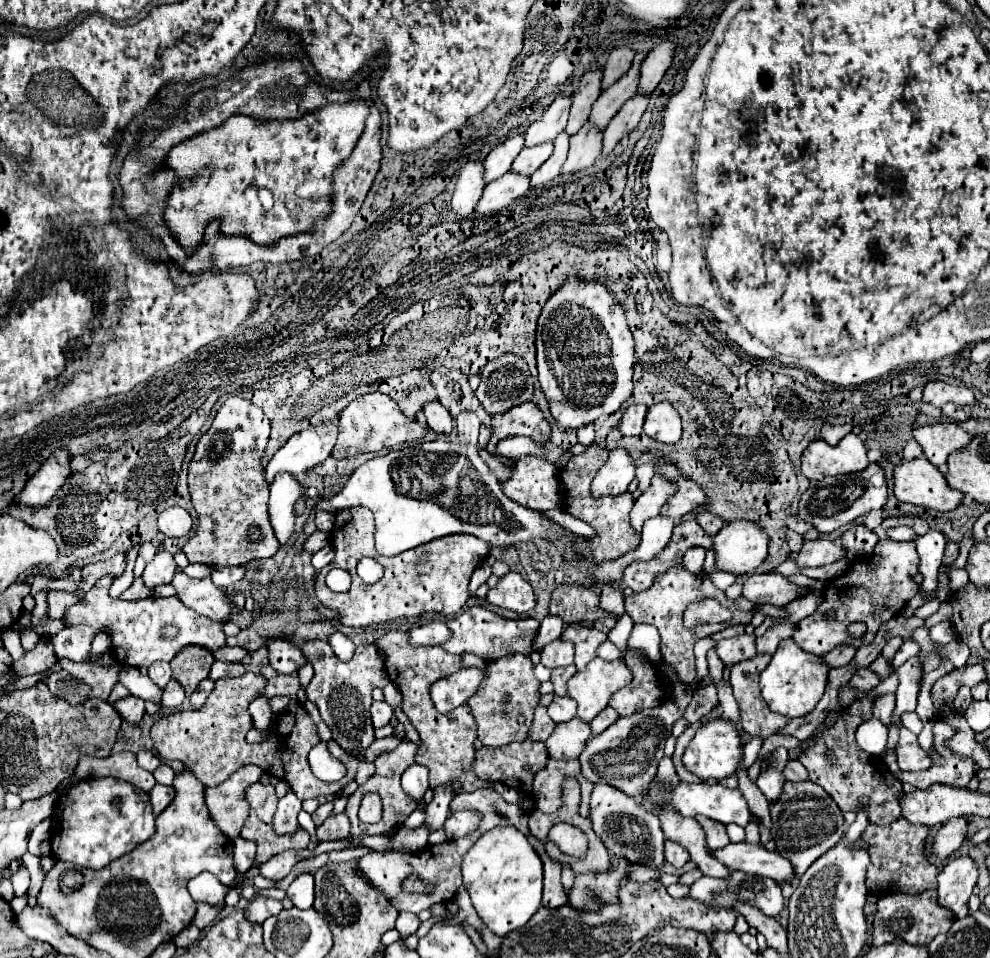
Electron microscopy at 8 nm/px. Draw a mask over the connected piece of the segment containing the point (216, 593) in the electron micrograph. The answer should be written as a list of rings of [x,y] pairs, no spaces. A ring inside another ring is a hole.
[[[176,569],[172,587],[176,587],[176,597],[192,611],[206,615],[214,621],[228,621],[232,613],[232,605],[226,599],[224,591],[220,591],[210,581],[210,577],[190,579],[182,569]]]

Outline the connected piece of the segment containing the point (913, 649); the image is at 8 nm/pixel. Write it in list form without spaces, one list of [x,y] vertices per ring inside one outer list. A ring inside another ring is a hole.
[[[904,641],[902,647],[896,653],[893,661],[891,662],[894,669],[900,667],[902,663],[905,663],[910,657],[913,657],[920,651],[919,645],[914,641]]]

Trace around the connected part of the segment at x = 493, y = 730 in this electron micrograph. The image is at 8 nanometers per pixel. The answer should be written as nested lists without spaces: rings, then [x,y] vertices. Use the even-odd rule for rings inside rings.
[[[516,653],[508,655],[504,659],[496,659],[494,663],[488,665],[488,679],[484,679],[484,687],[468,699],[468,705],[472,709],[472,715],[476,717],[478,723],[478,739],[488,745],[488,747],[502,747],[504,737],[526,737],[530,721],[532,721],[532,711],[538,705],[540,693],[538,693],[538,679],[532,673],[534,665],[528,655]],[[510,695],[510,701],[504,705],[502,697]],[[518,717],[524,717],[526,723],[520,725]]]

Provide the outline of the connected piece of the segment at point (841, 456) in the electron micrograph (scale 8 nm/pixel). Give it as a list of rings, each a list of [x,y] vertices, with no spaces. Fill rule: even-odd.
[[[848,433],[838,445],[830,447],[826,441],[814,441],[802,455],[802,473],[810,481],[828,475],[844,475],[864,471],[868,467],[866,447],[858,435]]]

